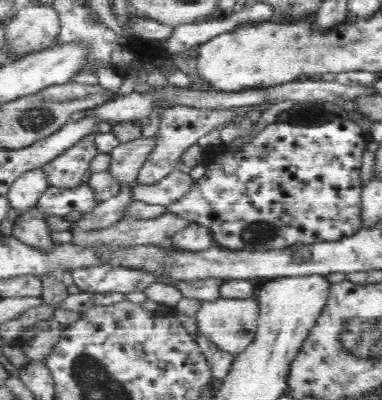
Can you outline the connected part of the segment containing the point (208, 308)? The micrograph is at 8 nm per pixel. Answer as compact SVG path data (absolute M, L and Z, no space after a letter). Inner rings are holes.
M220 298L219 300L201 305L195 316L198 335L223 353L237 355L243 351L256 336L258 303L250 299Z

